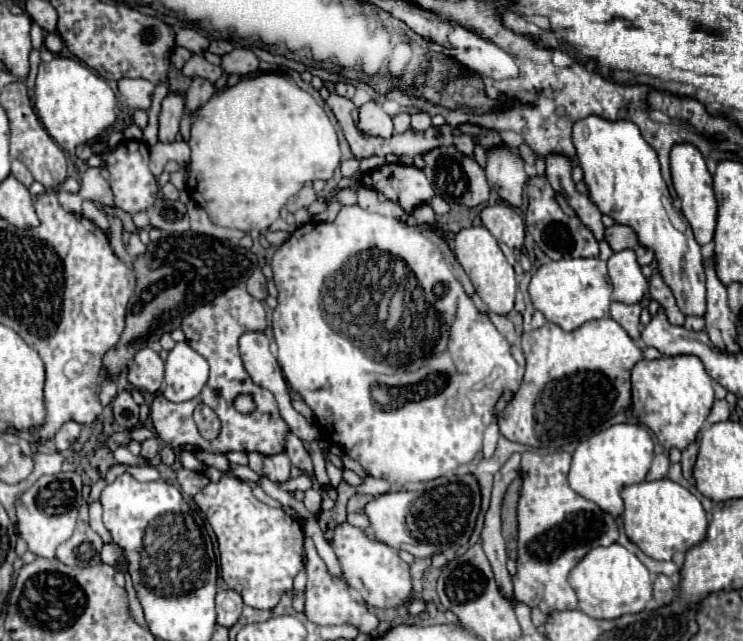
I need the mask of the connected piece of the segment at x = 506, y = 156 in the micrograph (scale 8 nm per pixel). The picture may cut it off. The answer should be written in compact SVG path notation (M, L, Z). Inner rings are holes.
M500 146L488 152L486 178L490 186L500 194L500 198L506 200L510 206L522 204L522 188L526 182L522 166L522 158L508 146Z

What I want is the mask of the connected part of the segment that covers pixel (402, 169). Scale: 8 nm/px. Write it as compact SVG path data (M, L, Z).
M384 164L370 174L362 174L360 184L384 194L390 202L396 202L406 212L412 212L416 206L426 204L434 198L434 190L416 166L406 164Z

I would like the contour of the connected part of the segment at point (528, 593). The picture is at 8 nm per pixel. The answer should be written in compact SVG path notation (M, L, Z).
M536 452L522 454L524 486L518 500L518 572L512 582L516 600L530 608L540 608L544 614L554 610L574 610L578 598L568 584L570 570L590 548L610 546L618 540L614 516L568 486L570 460L572 456L568 452L546 456Z

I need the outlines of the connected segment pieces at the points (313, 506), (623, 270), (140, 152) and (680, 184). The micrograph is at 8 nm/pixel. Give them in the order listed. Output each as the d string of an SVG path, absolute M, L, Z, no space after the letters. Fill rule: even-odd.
M310 488L306 490L306 496L304 496L304 506L318 518L320 516L320 502L322 502L322 494L320 490L316 488Z
M632 250L614 252L608 260L608 272L614 286L612 302L636 304L644 298L644 292L648 290L648 280L640 272L636 254Z
M130 140L126 144L120 144L116 150L106 152L102 148L98 148L98 152L102 154L102 158L108 162L108 170L110 170L110 188L114 192L114 202L118 208L122 208L128 214L136 214L140 210L148 210L154 206L156 194L158 194L158 182L152 176L150 168L148 168L148 146L136 140Z
M676 144L670 154L670 164L672 164L672 184L674 190L682 202L682 214L688 220L688 224L694 230L696 242L708 244L714 238L714 228L716 228L716 196L712 190L712 176L706 168L704 156L692 146L692 144Z

